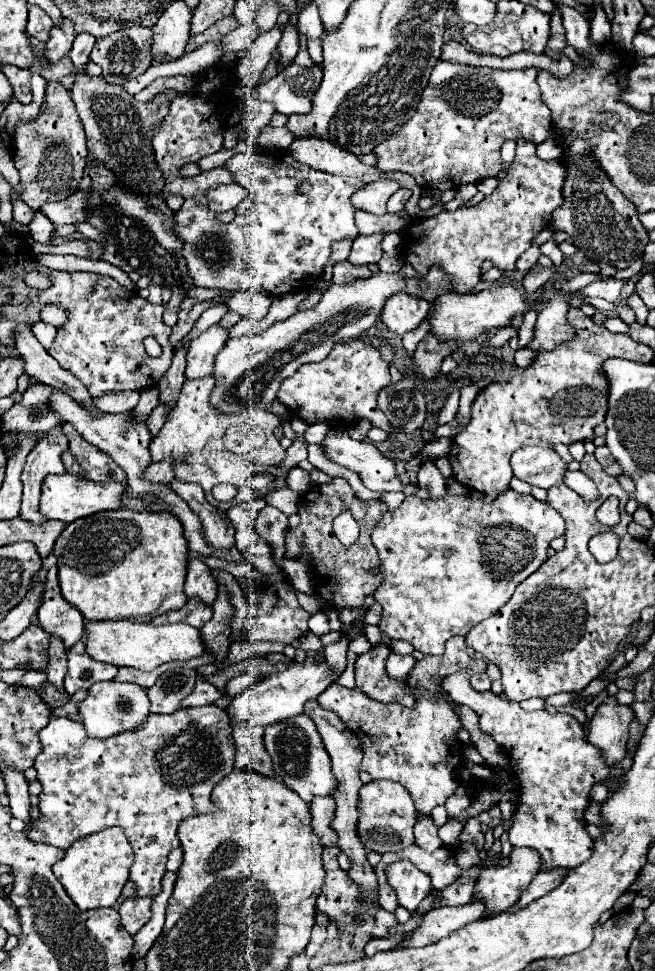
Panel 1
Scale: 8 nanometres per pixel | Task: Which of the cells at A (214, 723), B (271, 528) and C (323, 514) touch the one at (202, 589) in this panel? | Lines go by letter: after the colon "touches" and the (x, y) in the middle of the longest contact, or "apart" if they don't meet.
A: apart
B: apart
C: apart

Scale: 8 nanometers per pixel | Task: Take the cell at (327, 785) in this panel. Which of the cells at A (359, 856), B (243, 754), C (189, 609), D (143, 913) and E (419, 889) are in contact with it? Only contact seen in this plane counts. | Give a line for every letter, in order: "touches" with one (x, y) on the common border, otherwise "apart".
A: touches (326, 750)
B: touches (267, 753)
C: apart
D: apart
E: apart

